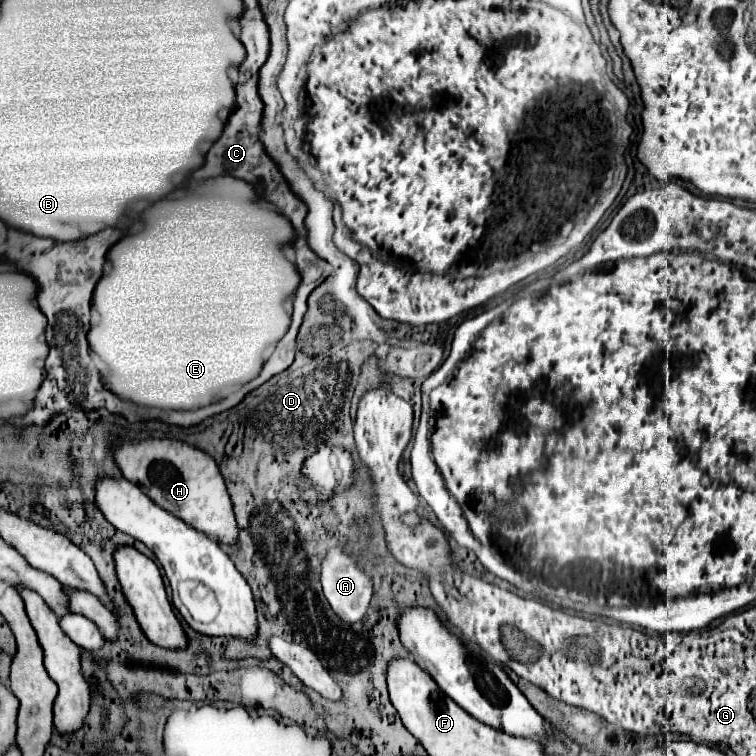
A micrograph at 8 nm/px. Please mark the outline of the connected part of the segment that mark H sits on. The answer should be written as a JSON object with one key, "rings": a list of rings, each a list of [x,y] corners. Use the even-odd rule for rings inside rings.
{"rings":[[[117,438],[113,458],[123,478],[137,484],[157,506],[173,512],[173,516],[215,538],[219,544],[233,546],[239,542],[231,498],[227,494],[219,466],[209,454],[181,440],[147,438],[127,442]]]}

